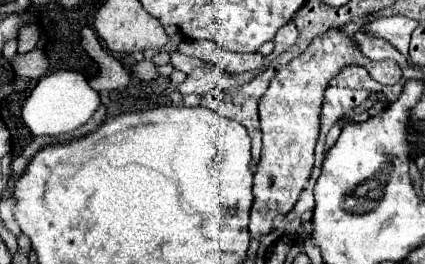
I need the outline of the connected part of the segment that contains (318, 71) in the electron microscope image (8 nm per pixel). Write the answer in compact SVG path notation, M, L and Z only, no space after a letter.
M328 30L322 36L318 36L308 50L288 62L286 66L280 66L270 80L268 90L260 98L260 126L262 126L262 158L258 162L256 174L254 174L254 206L250 214L250 234L252 236L262 236L270 234L274 230L272 222L276 216L286 216L294 204L298 202L300 192L306 188L312 166L314 166L314 146L318 140L320 132L320 106L322 106L322 96L324 90L328 88L328 82L346 66L352 64L368 64L368 60L360 54L358 46L350 42L342 30Z

